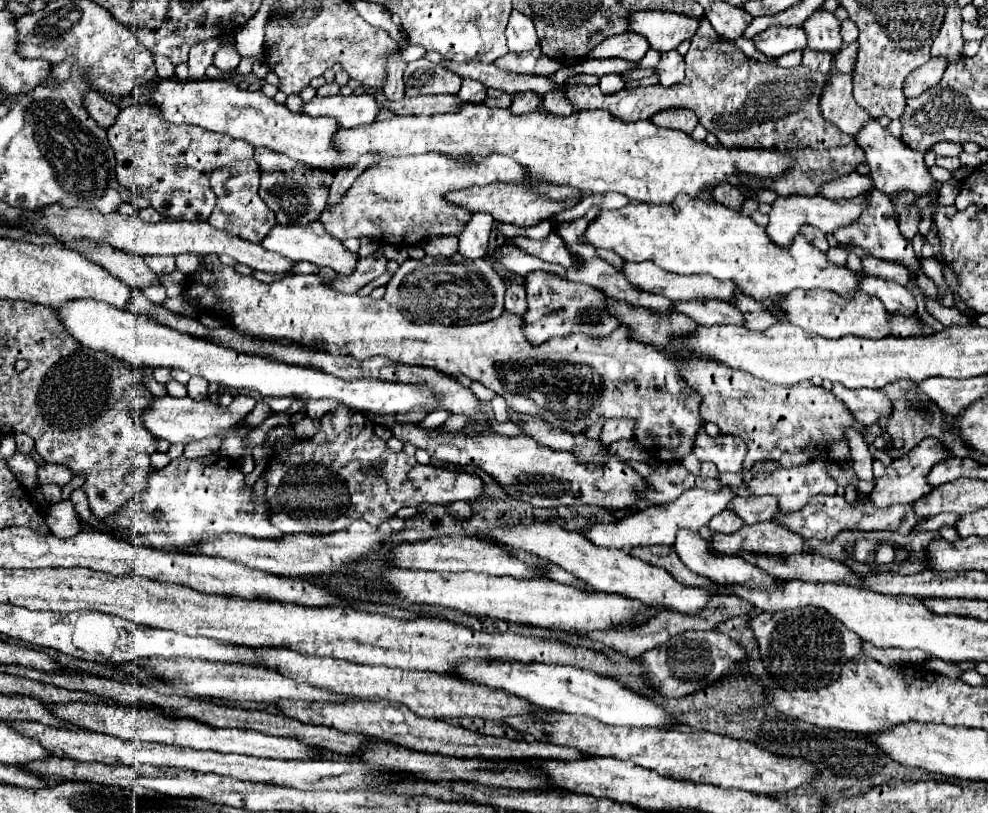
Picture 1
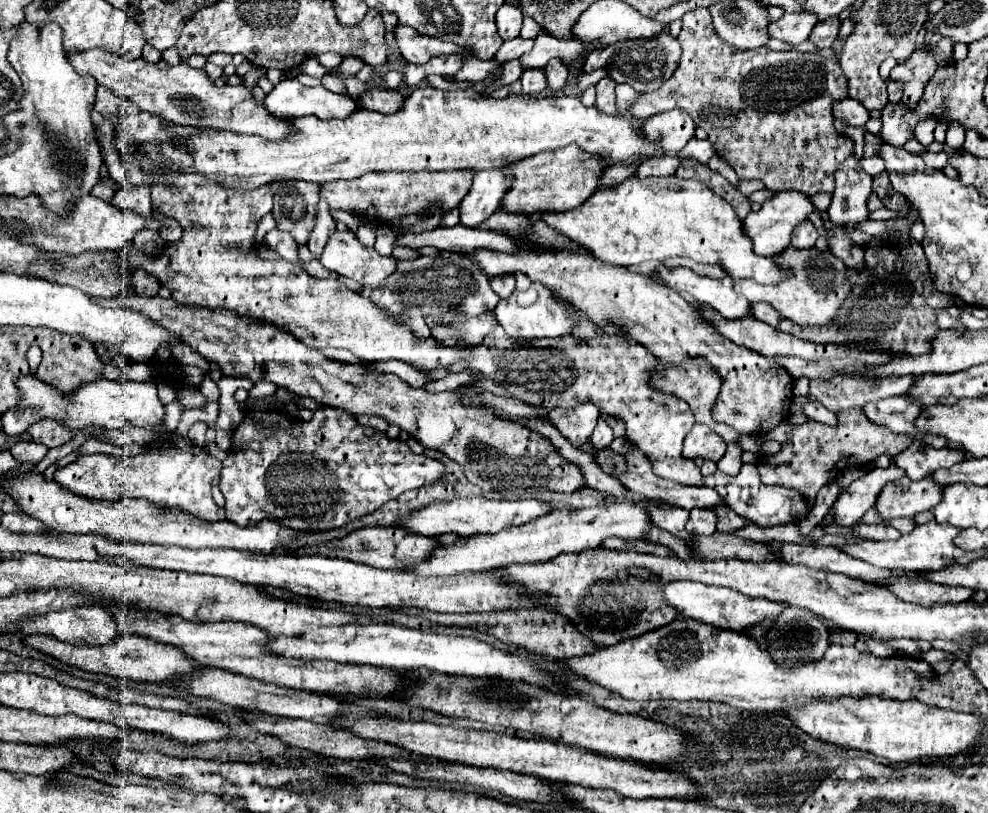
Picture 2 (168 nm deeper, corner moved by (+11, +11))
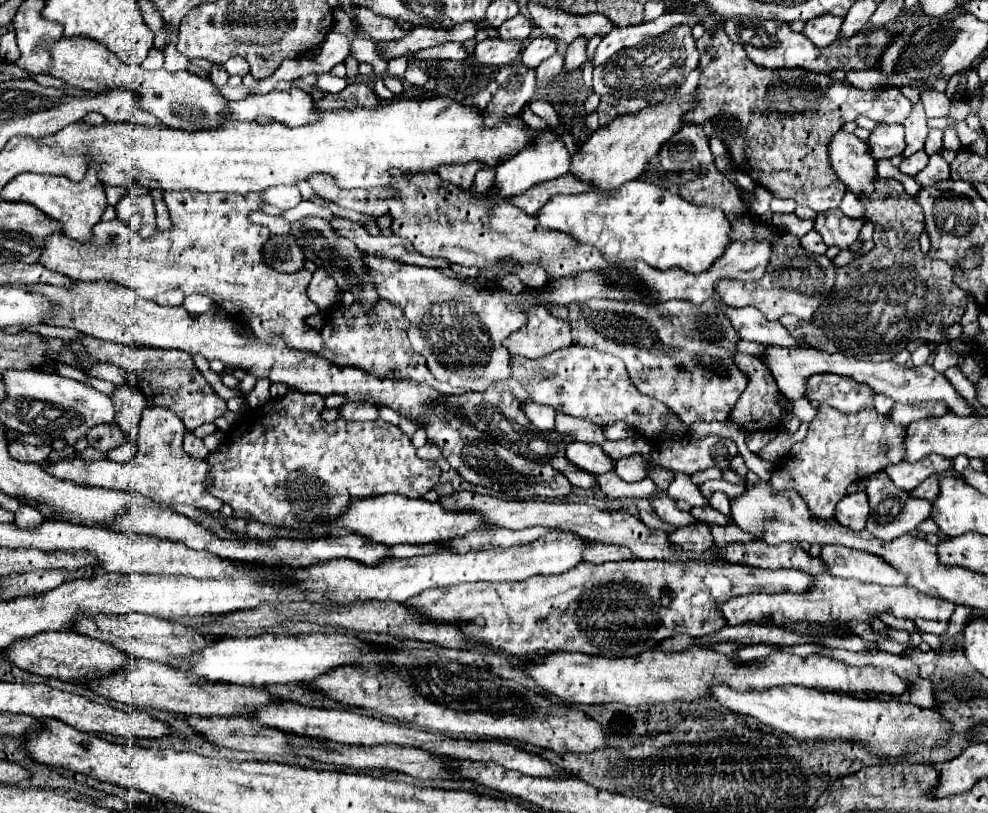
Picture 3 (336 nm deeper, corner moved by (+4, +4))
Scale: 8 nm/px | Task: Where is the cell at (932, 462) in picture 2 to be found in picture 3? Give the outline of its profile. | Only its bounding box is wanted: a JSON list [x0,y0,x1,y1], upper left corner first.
[884,455,952,491]

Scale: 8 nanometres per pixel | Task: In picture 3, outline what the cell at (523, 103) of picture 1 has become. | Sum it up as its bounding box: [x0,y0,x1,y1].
[536,53,564,89]

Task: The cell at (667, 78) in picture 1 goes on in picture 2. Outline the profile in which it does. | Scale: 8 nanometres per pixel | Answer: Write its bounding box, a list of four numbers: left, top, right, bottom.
[585,32,681,92]

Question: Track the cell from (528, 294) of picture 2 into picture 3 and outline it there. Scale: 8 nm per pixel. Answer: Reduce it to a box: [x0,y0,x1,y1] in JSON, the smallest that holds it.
[504,307,572,359]

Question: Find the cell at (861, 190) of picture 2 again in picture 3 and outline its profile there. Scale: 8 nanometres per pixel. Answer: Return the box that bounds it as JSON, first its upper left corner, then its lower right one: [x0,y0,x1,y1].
[828,131,876,197]

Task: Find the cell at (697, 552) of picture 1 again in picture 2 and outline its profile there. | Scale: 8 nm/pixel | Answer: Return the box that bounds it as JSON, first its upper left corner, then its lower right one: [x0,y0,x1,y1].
[651,508,691,544]

